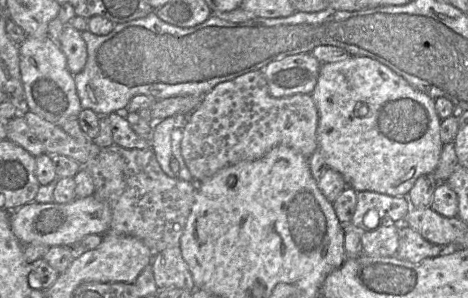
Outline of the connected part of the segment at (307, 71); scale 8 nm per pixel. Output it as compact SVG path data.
M311 53L286 56L270 62L260 71L266 79L272 97L311 94L314 90L321 63Z

